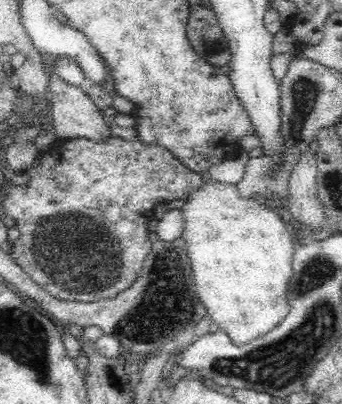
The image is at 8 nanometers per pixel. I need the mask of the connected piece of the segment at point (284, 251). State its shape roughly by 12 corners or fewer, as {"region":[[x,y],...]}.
{"region":[[210,181],[182,207],[211,323],[241,346],[286,319],[288,224]]}

